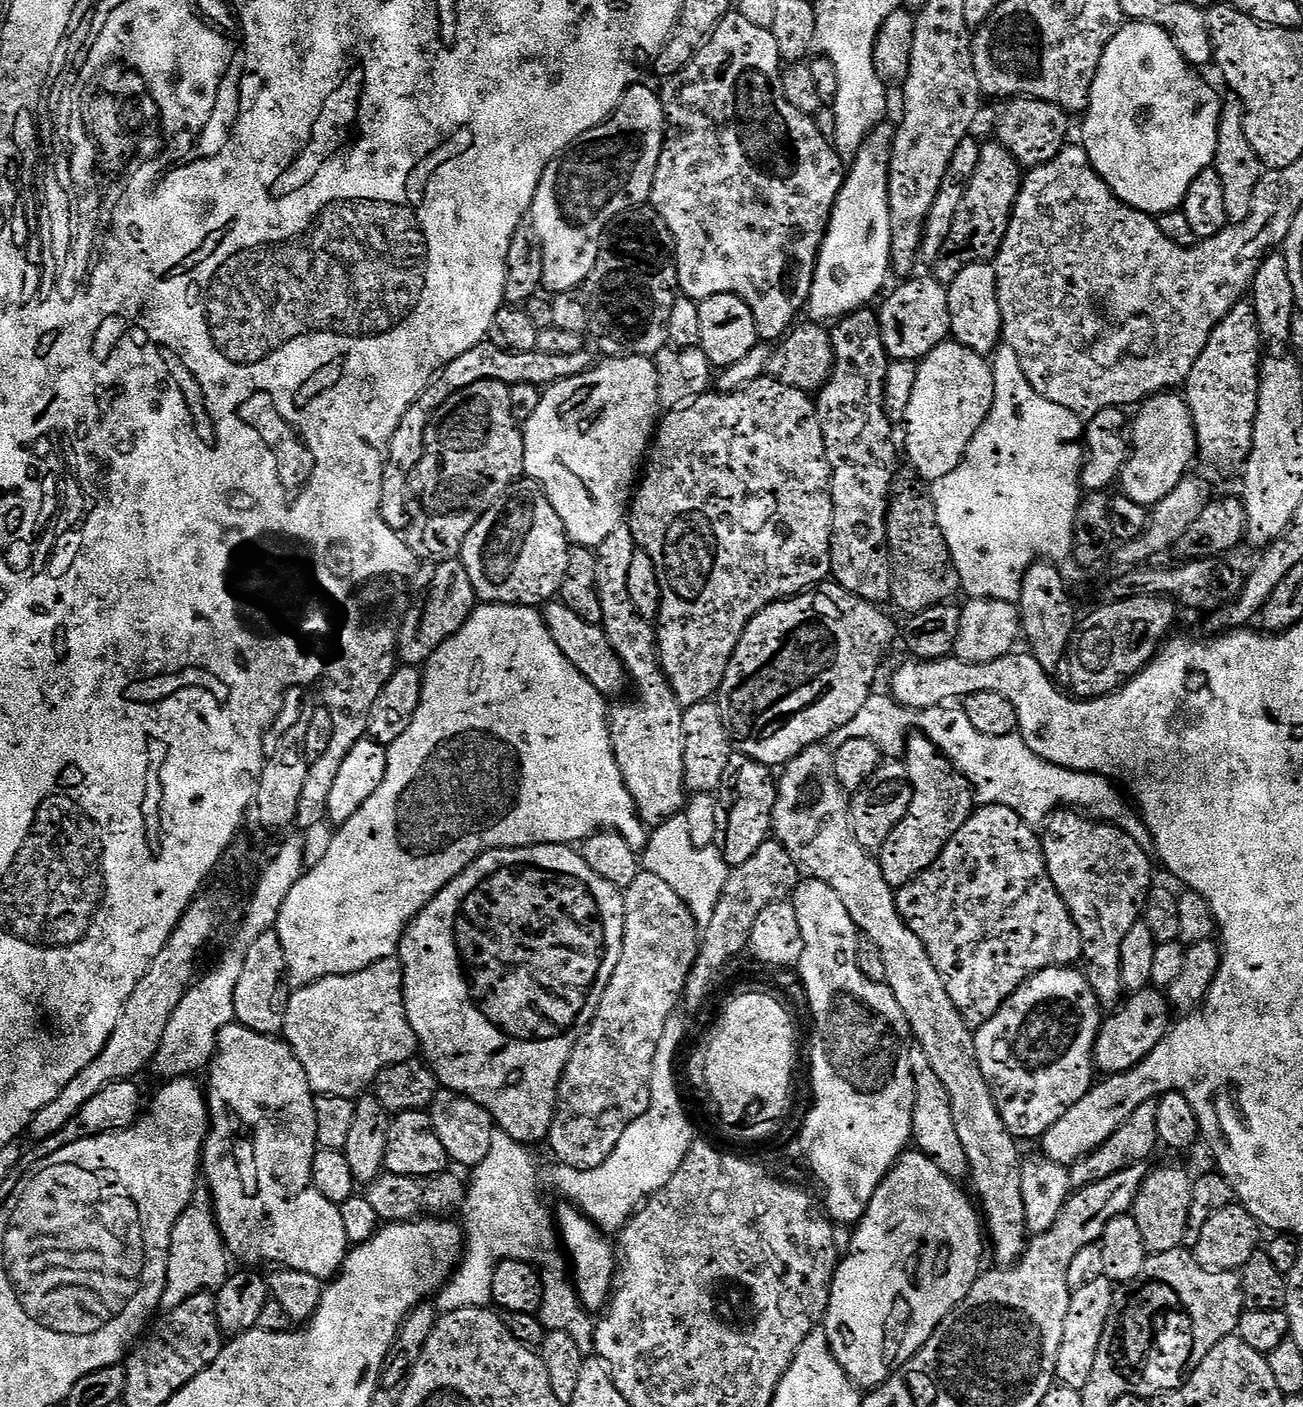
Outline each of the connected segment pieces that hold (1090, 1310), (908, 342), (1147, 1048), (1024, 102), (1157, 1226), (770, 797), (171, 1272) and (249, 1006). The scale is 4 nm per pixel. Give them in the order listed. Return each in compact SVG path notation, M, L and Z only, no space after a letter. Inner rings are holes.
M1101 1278L1075 1289L1070 1298L1070 1310L1066 1310L1066 1322L1062 1326L1062 1346L1058 1346L1055 1379L1063 1387L1082 1390L1090 1384L1090 1374L1096 1368L1098 1342L1102 1342L1102 1330L1106 1330L1106 1318L1112 1309L1114 1285Z
M931 275L919 276L900 282L892 293L889 291L883 297L884 305L878 308L882 342L892 360L919 362L930 354L930 350L945 343L952 331L947 287Z
M1149 986L1141 992L1131 993L1100 1025L1100 1033L1092 1047L1095 1067L1099 1071L1101 1068L1108 1076L1120 1076L1138 1066L1150 1055L1154 1046L1158 1046L1158 1042L1162 1042L1162 1038L1168 1035L1173 1023L1172 1016L1174 1017L1173 1009L1163 991Z
M1008 98L1003 101L1004 104L996 112L996 136L995 143L1001 144L1016 159L1016 163L1025 169L1031 170L1037 168L1040 164L1050 162L1066 147L1064 140L1068 136L1069 113L1056 104L1048 104L1045 100L1033 100L1031 98Z
M1153 1167L1142 1182L1130 1214L1136 1219L1142 1242L1149 1253L1174 1250L1185 1243L1183 1240L1188 1232L1192 1181L1193 1177L1187 1176L1180 1168Z
M733 755L724 771L718 796L721 801L728 800L728 805L722 808L722 855L724 863L733 869L754 858L758 846L770 839L772 811L776 801L773 773L765 764L751 760L749 756Z
M204 1190L197 1191L196 1199L180 1215L172 1231L166 1290L162 1294L161 1309L169 1312L174 1310L174 1306L182 1306L186 1298L194 1298L194 1294L220 1288L230 1275L228 1263L230 1257L224 1240L220 1237L220 1228L216 1225L216 1213L212 1211L209 1193Z
M273 930L262 934L262 938L258 938L258 942L254 942L250 950L246 950L246 966L242 966L242 974L238 977L238 984L234 986L235 1023L258 1035L279 1037L284 1030L284 984L286 985L284 951L278 934Z

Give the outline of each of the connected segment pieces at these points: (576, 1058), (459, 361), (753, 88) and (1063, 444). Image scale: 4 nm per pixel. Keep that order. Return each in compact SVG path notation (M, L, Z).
M637 871L634 882L624 892L624 941L620 944L620 957L612 968L612 977L603 985L600 1001L596 1004L596 1017L580 1036L570 1058L564 1063L564 1075L556 1090L556 1103L552 1125L546 1129L548 1144L565 1168L594 1170L614 1154L618 1138L626 1134L626 1126L634 1122L650 1104L650 1074L658 1038L662 1038L668 1021L673 1019L676 1003L681 1003L688 975L698 951L698 925L692 911L678 898L678 894L658 874Z
M487 342L466 350L466 354L458 354L454 362L450 362L436 379L418 394L418 398L402 414L402 422L398 422L398 430L394 430L394 438L388 443L388 456L384 459L382 470L382 494L380 495L380 517L386 526L397 530L409 527L410 516L406 511L406 501L410 496L410 485L412 483L412 472L422 462L424 453L424 442L426 440L426 426L430 418L458 390L466 386L474 386L474 382L493 380L506 385L514 384L538 384L547 386L556 384L559 380L574 378L578 374L588 371L593 367L594 359L588 350L581 350L578 354L546 354L542 351L535 352L507 352L498 346Z
M732 10L724 16L705 44L694 54L692 60L685 64L680 72L665 79L660 89L660 101L664 107L664 149L658 158L658 166L652 183L650 206L660 216L667 235L674 245L676 261L676 282L679 291L687 299L697 302L717 296L734 294L750 306L754 314L756 331L764 342L776 342L797 323L796 315L805 311L810 286L816 269L816 259L824 241L824 232L828 229L828 220L832 216L832 207L844 185L846 175L845 161L840 159L835 147L820 133L820 128L813 117L802 114L786 102L782 94L780 73L782 61L778 54L778 42L774 42L771 28L754 26L754 22L742 18L739 10Z
M1006 346L1001 347L995 353L991 365L994 374L994 402L990 406L990 414L982 422L978 434L974 434L962 462L954 470L950 470L950 474L946 474L946 478L937 480L931 485L930 495L932 504L936 507L936 521L946 538L946 546L950 550L952 561L960 575L961 589L965 593L968 591L967 595L973 600L994 600L1002 604L1010 604L1019 601L1024 574L1030 565L1040 561L1061 562L1060 560L1064 559L1067 561L1072 555L1074 518L1076 517L1076 508L1082 499L1080 469L1083 468L1086 459L1086 448L1082 443L1085 425L1080 417L1074 415L1070 410L1042 398L1042 394L1038 394L1034 390L1034 386L1030 386L1026 374L1022 374L1022 366L1014 352Z

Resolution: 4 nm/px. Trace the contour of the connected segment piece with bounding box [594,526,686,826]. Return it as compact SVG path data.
M621 526L595 549L596 590L599 592L602 627L610 646L624 663L627 675L636 679L636 697L613 707L610 712L612 753L616 765L636 803L636 815L645 825L665 824L685 807L684 735L682 718L684 709L674 698L672 687L660 668L656 651L656 638L649 621L636 611L628 593L630 558L638 551L632 530Z

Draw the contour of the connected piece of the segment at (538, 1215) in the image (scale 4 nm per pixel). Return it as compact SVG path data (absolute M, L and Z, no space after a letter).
M493 1127L490 1134L490 1150L486 1158L478 1167L471 1169L469 1179L464 1193L462 1213L462 1255L460 1263L452 1278L444 1283L435 1297L434 1304L441 1313L453 1312L454 1310L470 1310L471 1308L489 1307L492 1299L492 1279L494 1270L504 1260L517 1260L535 1266L540 1273L540 1282L544 1289L543 1311L548 1311L548 1320L552 1323L553 1329L570 1334L574 1342L580 1347L581 1353L588 1354L593 1351L592 1334L594 1331L594 1320L591 1315L582 1307L579 1296L569 1273L560 1265L562 1252L558 1247L558 1240L555 1235L548 1236L552 1228L552 1220L548 1217L548 1208L540 1201L536 1193L536 1156L532 1153L531 1147L522 1145L502 1131L501 1128Z

